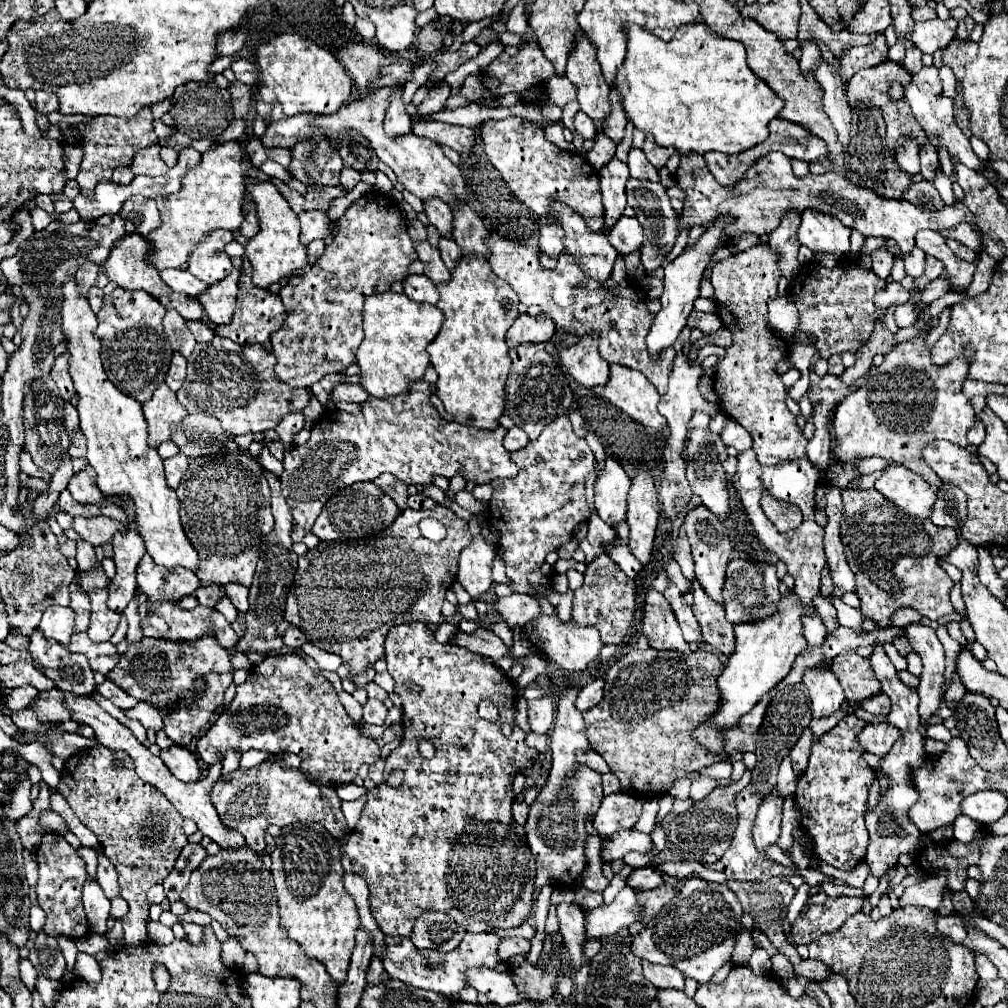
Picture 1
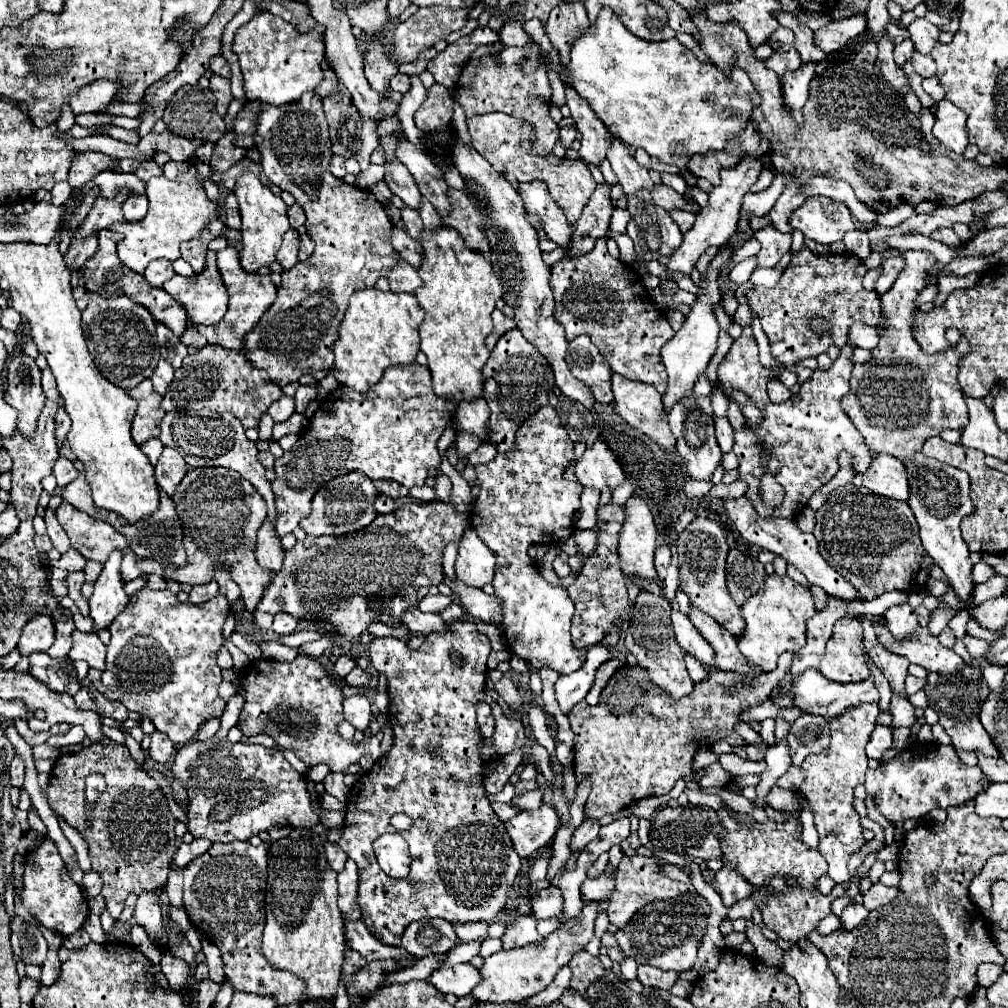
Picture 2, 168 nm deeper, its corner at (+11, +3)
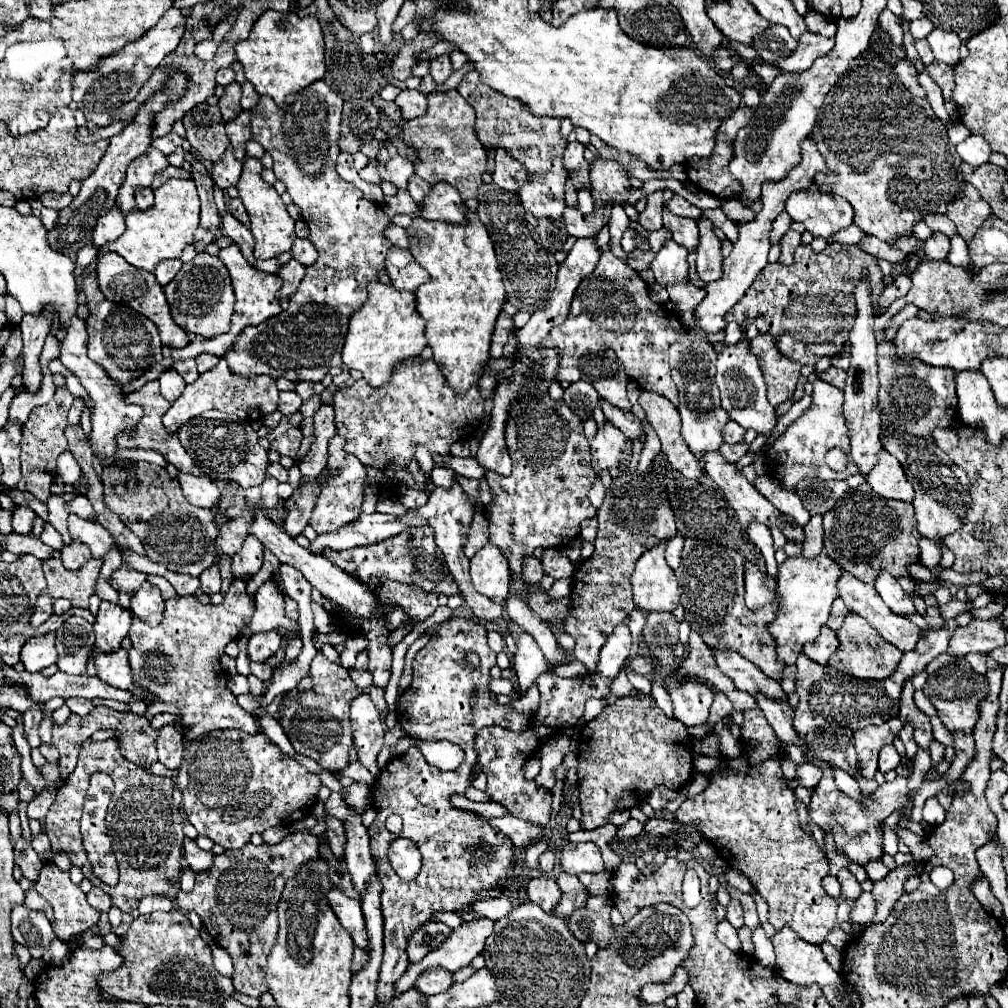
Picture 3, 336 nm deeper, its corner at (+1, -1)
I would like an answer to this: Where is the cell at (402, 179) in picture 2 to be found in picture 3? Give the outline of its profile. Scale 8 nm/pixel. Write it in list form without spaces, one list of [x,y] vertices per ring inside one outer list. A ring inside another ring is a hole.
[[[396,155],[396,157],[390,157],[386,163],[378,161],[378,173],[382,179],[392,181],[398,189],[406,189],[408,177],[414,173],[414,165],[408,159]]]

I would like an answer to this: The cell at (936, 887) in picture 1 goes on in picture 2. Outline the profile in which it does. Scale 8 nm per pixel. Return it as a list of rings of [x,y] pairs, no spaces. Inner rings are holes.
[[[876,883],[870,887],[870,891],[864,895],[864,907],[866,909],[878,909],[890,901],[894,901],[898,895],[902,895],[900,887],[886,887],[882,883]]]

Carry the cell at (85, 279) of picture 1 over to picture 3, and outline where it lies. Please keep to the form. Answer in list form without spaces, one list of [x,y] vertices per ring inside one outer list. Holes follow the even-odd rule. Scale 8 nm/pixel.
[[[114,205],[104,217],[98,219],[92,243],[96,247],[102,247],[102,245],[106,245],[110,241],[116,241],[124,233],[124,227],[126,227],[124,215],[120,215],[120,211],[116,211],[116,205]]]

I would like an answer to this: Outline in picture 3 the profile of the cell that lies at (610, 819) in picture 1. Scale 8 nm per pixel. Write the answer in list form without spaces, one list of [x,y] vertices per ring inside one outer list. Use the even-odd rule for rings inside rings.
[[[566,843],[560,851],[560,867],[568,875],[606,871],[600,849],[594,843]]]

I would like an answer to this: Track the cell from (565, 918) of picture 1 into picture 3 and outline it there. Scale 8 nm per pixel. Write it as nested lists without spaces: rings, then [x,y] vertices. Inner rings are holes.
[[[540,873],[536,879],[530,879],[526,893],[528,893],[528,899],[540,905],[546,913],[552,913],[554,905],[560,901],[560,895],[562,895],[554,877],[548,873]]]

